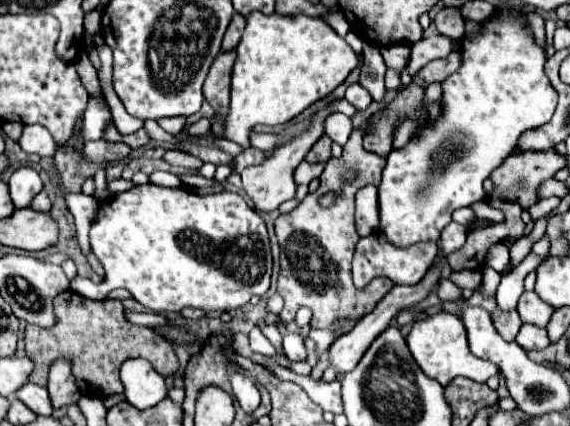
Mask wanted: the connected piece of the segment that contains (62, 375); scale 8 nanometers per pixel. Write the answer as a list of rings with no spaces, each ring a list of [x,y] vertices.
[[[64,359],[54,361],[50,379],[48,379],[48,393],[50,393],[50,401],[52,401],[54,409],[78,403],[80,391],[76,389],[68,361],[64,361]]]

